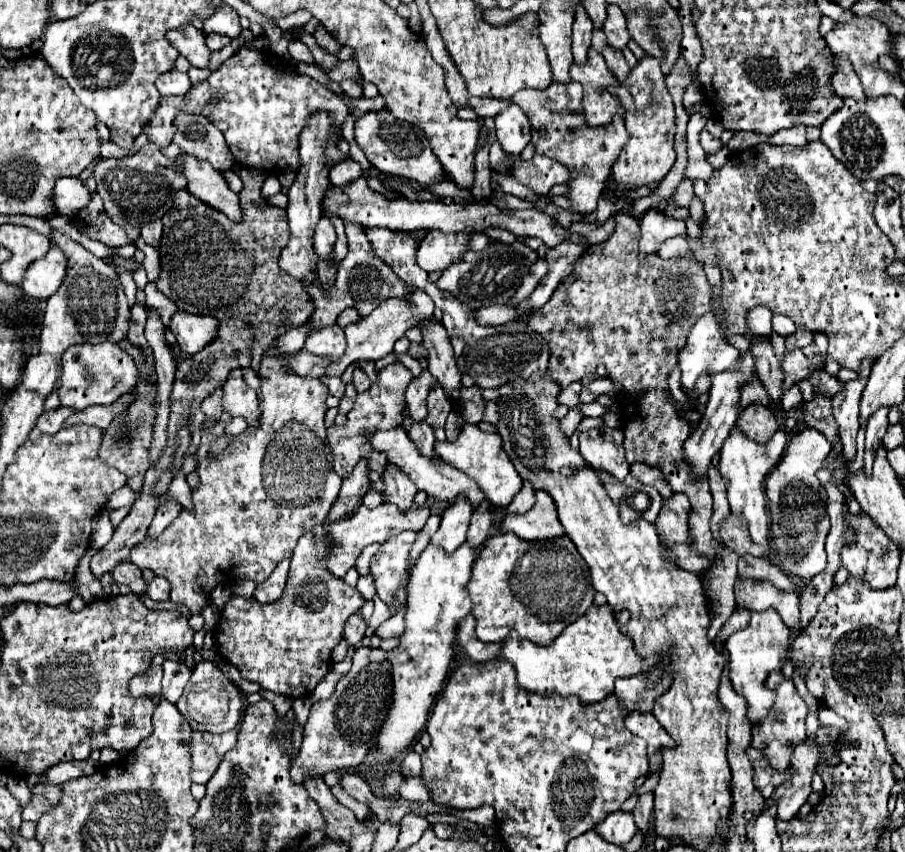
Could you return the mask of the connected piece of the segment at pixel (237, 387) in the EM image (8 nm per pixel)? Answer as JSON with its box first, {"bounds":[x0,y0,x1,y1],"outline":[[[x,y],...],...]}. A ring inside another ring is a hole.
{"bounds":[221,368,261,428],"outline":[[[241,368],[231,370],[227,382],[223,384],[221,400],[223,400],[223,410],[229,412],[229,416],[241,416],[249,426],[259,428],[259,418],[261,418],[259,400],[255,390],[247,386],[247,382],[243,380]]]}

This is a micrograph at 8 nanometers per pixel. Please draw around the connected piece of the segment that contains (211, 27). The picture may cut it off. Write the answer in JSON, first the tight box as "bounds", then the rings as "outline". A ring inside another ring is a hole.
{"bounds":[201,4,243,38],"outline":[[[223,4],[219,10],[215,10],[215,14],[211,18],[207,18],[203,22],[203,28],[201,28],[203,34],[217,32],[217,34],[223,34],[223,36],[229,36],[229,38],[233,38],[233,32],[237,32],[237,36],[239,36],[241,30],[243,28],[239,24],[237,12],[227,4]]]}

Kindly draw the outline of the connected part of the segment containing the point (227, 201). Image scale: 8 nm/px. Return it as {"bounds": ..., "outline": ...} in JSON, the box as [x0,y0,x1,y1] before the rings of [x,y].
{"bounds":[179,156,243,222],"outline":[[[179,156],[179,160],[183,162],[183,170],[189,180],[187,190],[195,198],[203,200],[205,204],[223,212],[235,222],[243,220],[239,196],[233,190],[229,190],[227,182],[213,166],[207,166],[207,162],[197,160],[195,156]]]}

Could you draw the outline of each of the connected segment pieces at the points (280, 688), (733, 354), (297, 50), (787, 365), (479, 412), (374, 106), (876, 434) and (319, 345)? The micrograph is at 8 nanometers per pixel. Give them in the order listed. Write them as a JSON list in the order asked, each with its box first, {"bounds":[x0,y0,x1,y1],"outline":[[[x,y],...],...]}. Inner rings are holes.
[{"bounds":[215,462,371,698],"outline":[[[359,462],[351,478],[343,480],[341,492],[333,502],[325,522],[299,538],[293,550],[287,586],[277,602],[261,604],[253,598],[247,600],[233,596],[221,612],[215,638],[219,654],[229,664],[233,664],[245,680],[261,686],[261,690],[271,690],[287,698],[309,696],[331,670],[331,652],[341,642],[347,618],[355,614],[365,602],[357,588],[347,586],[325,568],[323,556],[327,546],[325,542],[313,542],[313,538],[327,534],[327,524],[347,518],[359,510],[363,496],[371,488],[367,474],[369,470],[365,462]]]},{"bounds":[679,314,739,388],"outline":[[[713,314],[697,318],[691,334],[687,336],[687,346],[679,352],[681,382],[685,388],[693,388],[703,370],[717,374],[727,370],[739,358],[739,350],[727,344],[717,328]]]},{"bounds":[289,40,315,64],"outline":[[[299,40],[289,42],[289,54],[291,54],[291,56],[293,56],[293,60],[297,60],[297,62],[315,64],[315,60],[313,60],[313,56],[311,56],[309,48],[307,48],[303,42],[299,42]]]},{"bounds":[783,350,825,390],"outline":[[[801,350],[787,352],[785,362],[783,362],[783,374],[785,374],[783,390],[789,390],[793,384],[799,384],[801,380],[805,380],[821,370],[825,370],[825,358],[821,358],[821,356],[807,358]]]},{"bounds":[459,386,487,424],"outline":[[[479,386],[461,388],[459,412],[461,412],[461,416],[465,418],[465,422],[479,424],[481,418],[483,418],[485,406],[487,406],[487,400],[481,396],[481,388],[479,388]]]},{"bounds":[351,96,383,118],"outline":[[[377,96],[377,98],[359,98],[351,104],[351,112],[353,112],[355,118],[361,118],[367,112],[377,112],[381,108],[383,108],[383,98],[381,96]]]},{"bounds":[865,408,889,476],"outline":[[[883,408],[879,412],[875,412],[869,422],[867,422],[867,428],[865,428],[865,474],[871,476],[871,468],[873,468],[873,460],[875,460],[875,452],[877,448],[881,446],[881,440],[887,432],[887,412],[889,408]]]},{"bounds":[305,324,345,358],"outline":[[[337,324],[323,328],[319,332],[311,332],[305,340],[305,350],[317,356],[341,358],[345,350],[345,334]]]}]

